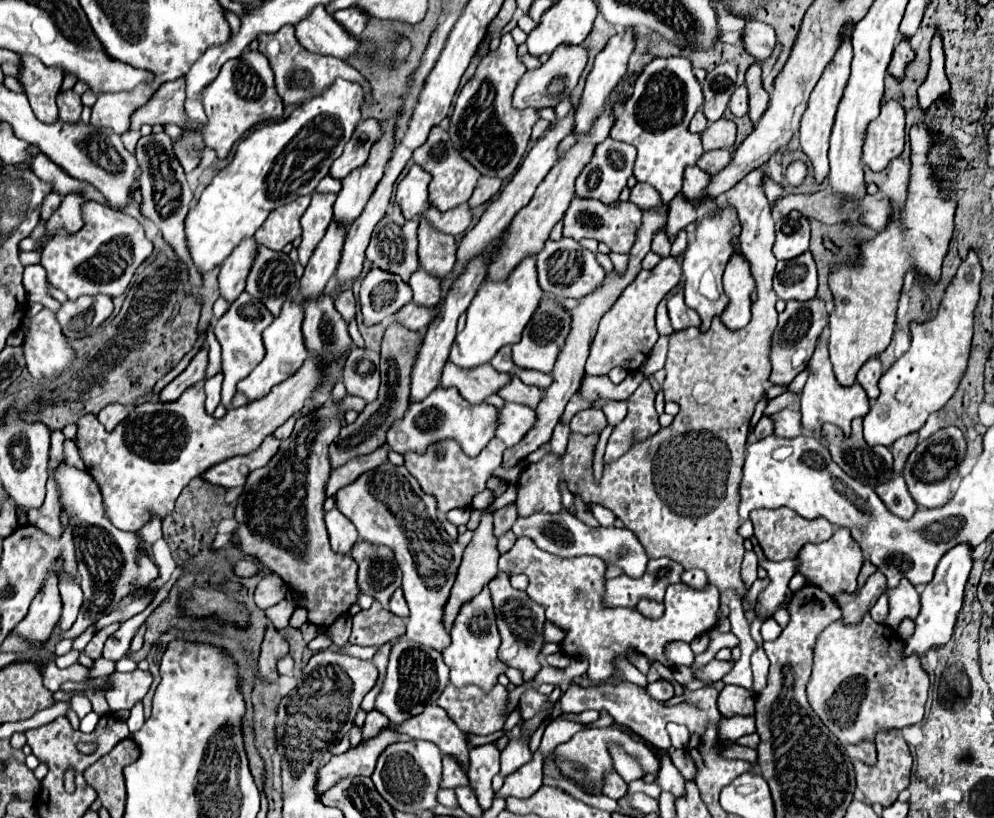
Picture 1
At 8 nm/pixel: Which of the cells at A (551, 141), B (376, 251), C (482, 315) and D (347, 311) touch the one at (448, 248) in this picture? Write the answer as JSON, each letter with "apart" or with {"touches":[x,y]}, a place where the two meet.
{"A":{"touches":[456,259]},"B":{"touches":[418,244]},"C":"apart","D":"apart"}

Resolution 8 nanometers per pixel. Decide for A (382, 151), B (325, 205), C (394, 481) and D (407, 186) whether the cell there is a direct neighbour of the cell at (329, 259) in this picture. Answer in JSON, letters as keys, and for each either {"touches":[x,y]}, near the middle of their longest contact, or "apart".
{"A":{"touches":[341,222]},"B":{"touches":[319,242]},"C":"apart","D":"apart"}

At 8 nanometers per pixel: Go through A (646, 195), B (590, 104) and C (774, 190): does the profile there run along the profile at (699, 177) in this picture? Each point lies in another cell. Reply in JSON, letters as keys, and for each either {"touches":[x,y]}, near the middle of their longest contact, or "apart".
{"A":"apart","B":"apart","C":"apart"}

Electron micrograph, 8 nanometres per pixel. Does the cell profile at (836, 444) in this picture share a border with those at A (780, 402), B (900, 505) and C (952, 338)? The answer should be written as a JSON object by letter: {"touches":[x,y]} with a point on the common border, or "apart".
{"A":"apart","B":{"touches":[883,481]},"C":{"touches":[865,439]}}

